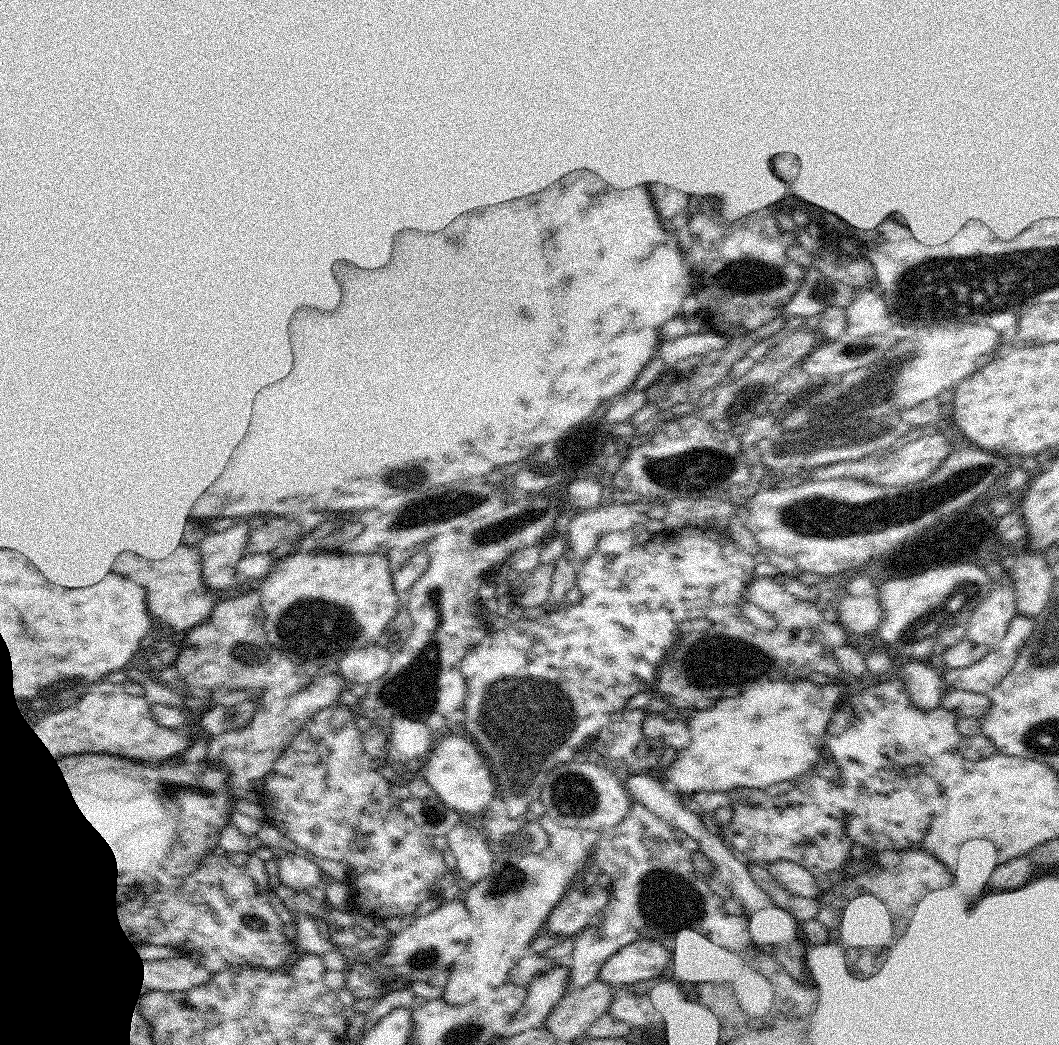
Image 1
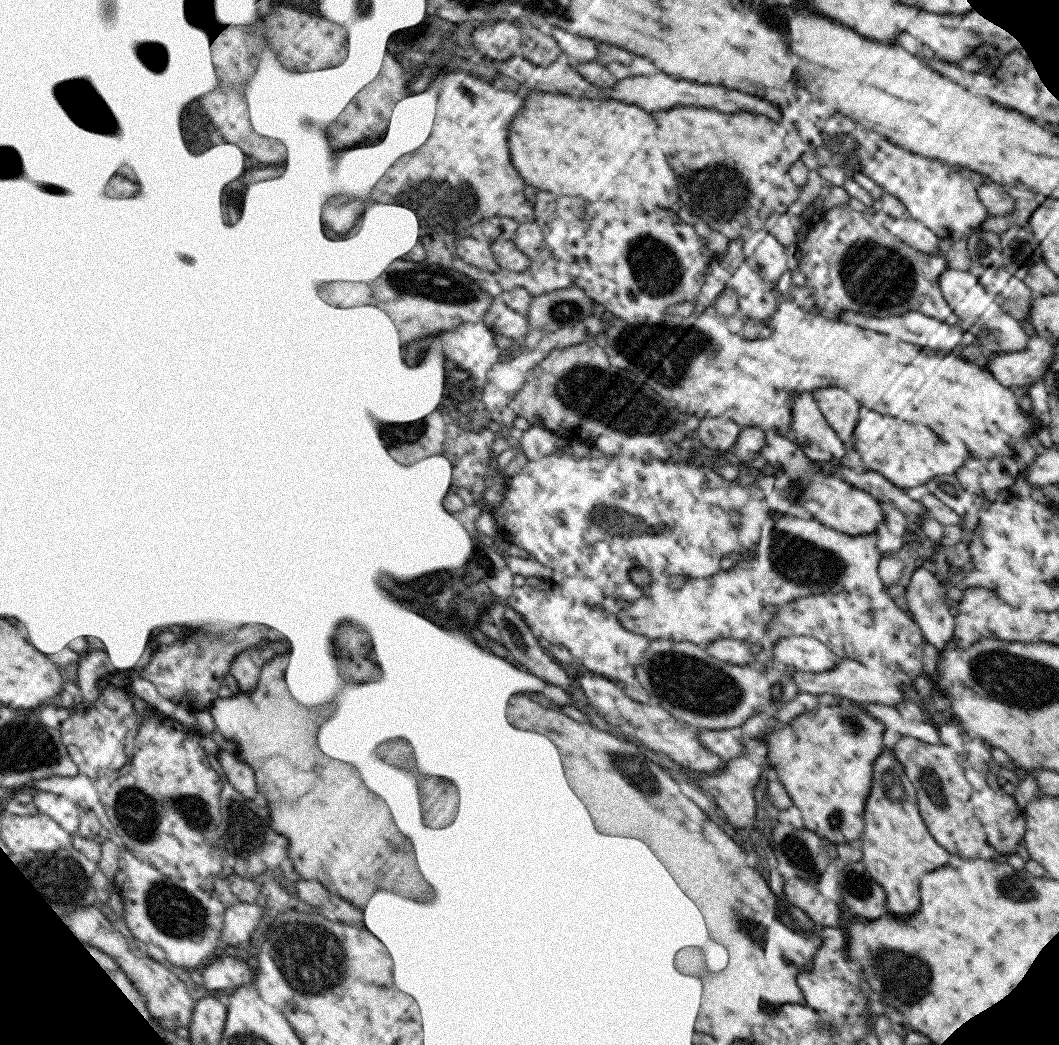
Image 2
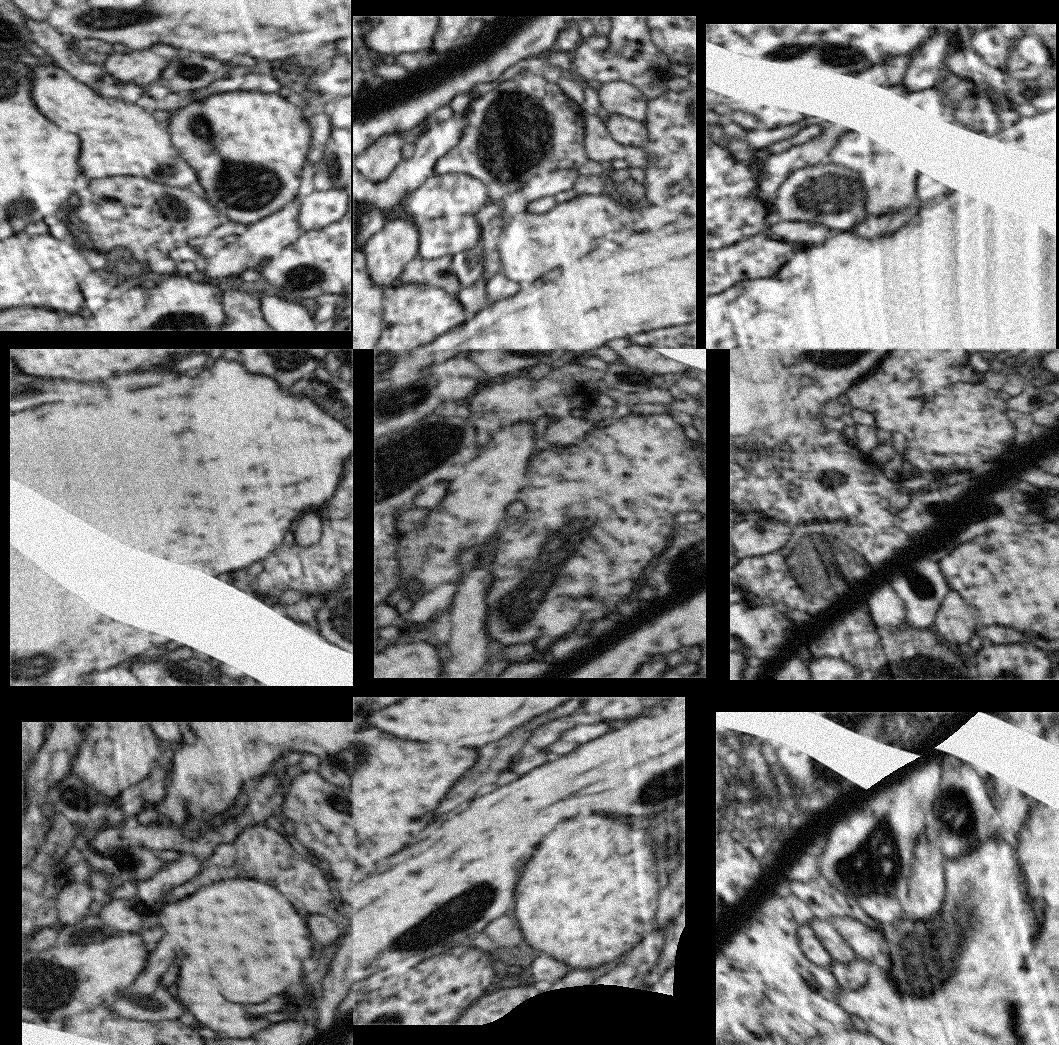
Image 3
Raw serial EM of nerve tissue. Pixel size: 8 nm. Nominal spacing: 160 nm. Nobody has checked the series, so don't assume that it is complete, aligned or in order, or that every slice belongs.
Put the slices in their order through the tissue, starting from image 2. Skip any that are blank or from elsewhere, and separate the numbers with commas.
2, 3, 1

